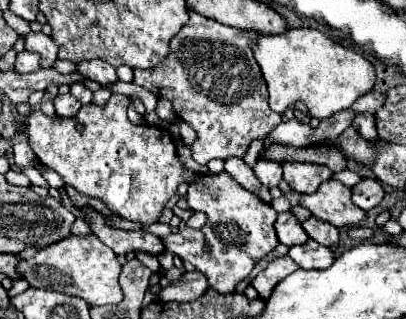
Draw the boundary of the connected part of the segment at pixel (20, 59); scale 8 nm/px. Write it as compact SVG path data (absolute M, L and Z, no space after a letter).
M22 51L22 53L16 57L16 71L18 71L18 73L38 71L38 69L40 69L38 59L40 59L40 55L30 53L30 51Z

